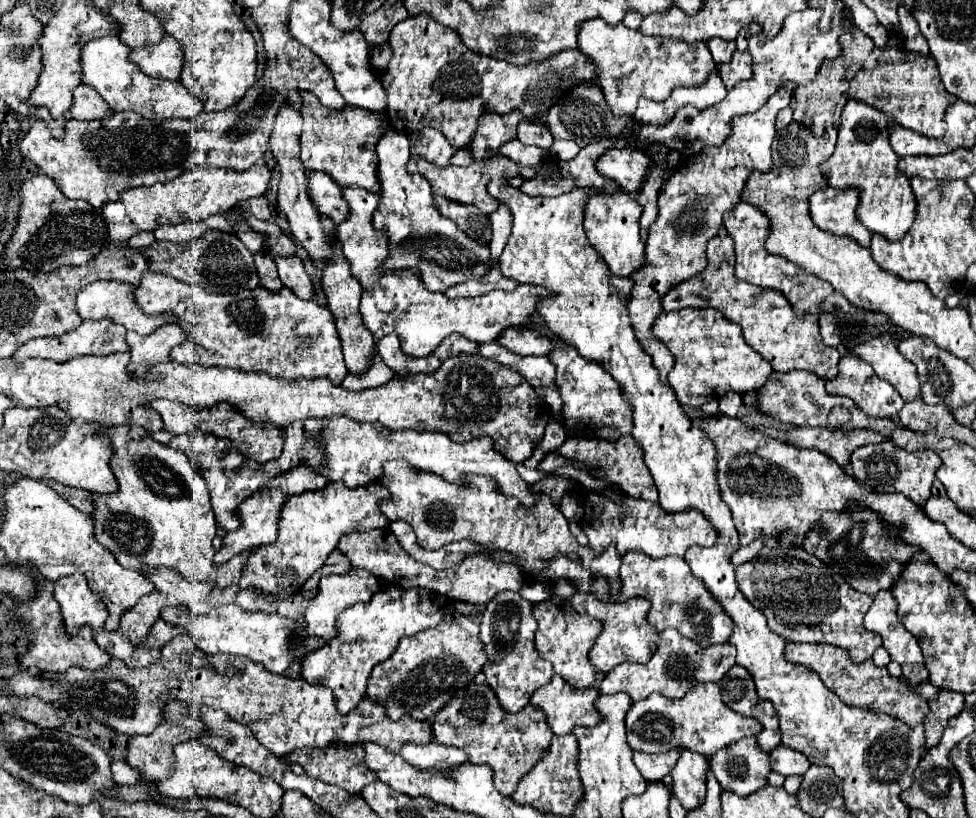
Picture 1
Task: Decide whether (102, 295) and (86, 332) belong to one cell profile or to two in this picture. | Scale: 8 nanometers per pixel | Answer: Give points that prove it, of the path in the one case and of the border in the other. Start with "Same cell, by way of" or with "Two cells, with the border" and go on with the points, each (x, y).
Two cells, with the border (83, 321), (110, 319), (111, 321), (114, 321), (114, 324), (121, 324), (127, 331)

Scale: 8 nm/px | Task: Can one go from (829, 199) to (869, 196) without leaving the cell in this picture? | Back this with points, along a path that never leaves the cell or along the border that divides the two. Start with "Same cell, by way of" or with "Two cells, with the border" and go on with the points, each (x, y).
Two cells, with the border (829, 187), (836, 190), (856, 188), (859, 192), (859, 202), (856, 210), (858, 220), (873, 235)

